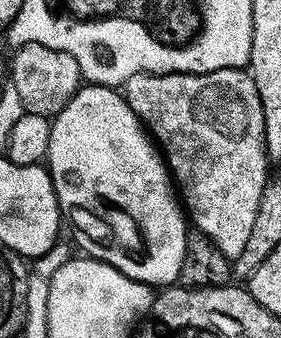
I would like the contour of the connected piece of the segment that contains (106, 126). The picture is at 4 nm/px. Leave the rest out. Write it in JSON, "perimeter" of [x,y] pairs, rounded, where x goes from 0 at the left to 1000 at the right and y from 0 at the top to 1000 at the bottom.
{"perimeter":[[[292,251],[267,287],[196,340],[167,388],[174,530],[203,571],[228,666],[260,689],[270,737],[548,852],[626,837],[644,817],[665,645],[648,601],[619,583],[623,550],[584,464],[445,305],[441,275],[399,254]]]}

